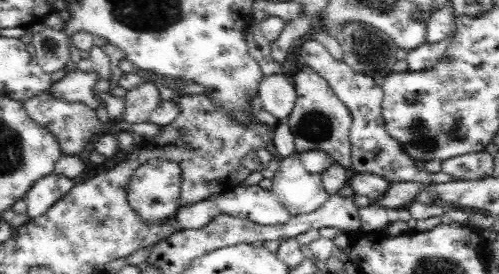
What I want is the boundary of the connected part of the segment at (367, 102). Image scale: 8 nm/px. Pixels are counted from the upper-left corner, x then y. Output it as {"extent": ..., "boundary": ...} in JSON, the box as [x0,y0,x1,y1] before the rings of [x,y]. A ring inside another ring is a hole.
{"extent":[303,39,457,184],"boundary":[[[314,39],[303,42],[303,60],[307,67],[321,75],[335,96],[347,107],[352,121],[349,129],[348,139],[350,146],[349,169],[355,174],[367,176],[376,174],[381,178],[395,182],[414,182],[415,184],[441,184],[457,181],[457,177],[449,175],[441,170],[431,173],[427,169],[419,169],[415,165],[415,159],[403,152],[401,143],[387,132],[382,115],[382,88],[373,81],[373,77],[355,73],[345,62],[331,57],[327,49]]]}

